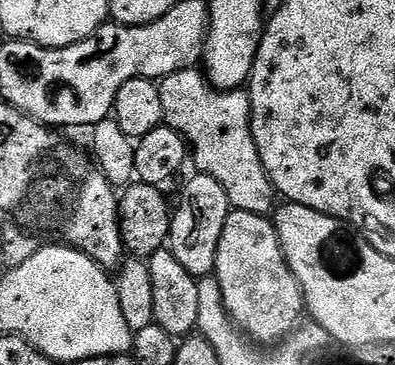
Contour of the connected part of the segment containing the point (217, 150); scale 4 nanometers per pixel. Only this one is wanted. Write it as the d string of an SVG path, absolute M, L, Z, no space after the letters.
M187 67L159 82L164 125L184 135L192 148L194 169L213 176L229 197L232 209L268 215L277 192L261 164L251 130L251 98L244 89L218 90L197 68Z

